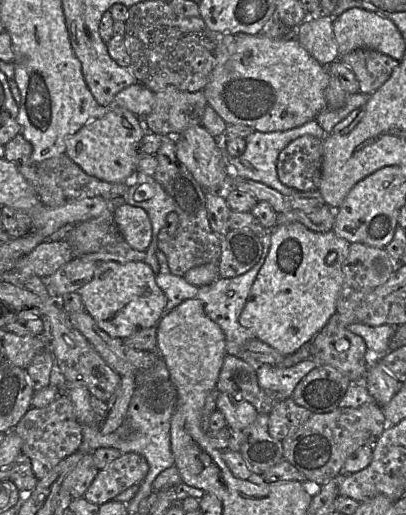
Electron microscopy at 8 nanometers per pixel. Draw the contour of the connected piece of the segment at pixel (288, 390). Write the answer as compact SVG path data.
M312 359L304 360L288 368L270 364L253 366L260 387L273 393L276 402L291 398L297 384L316 367L317 363Z

